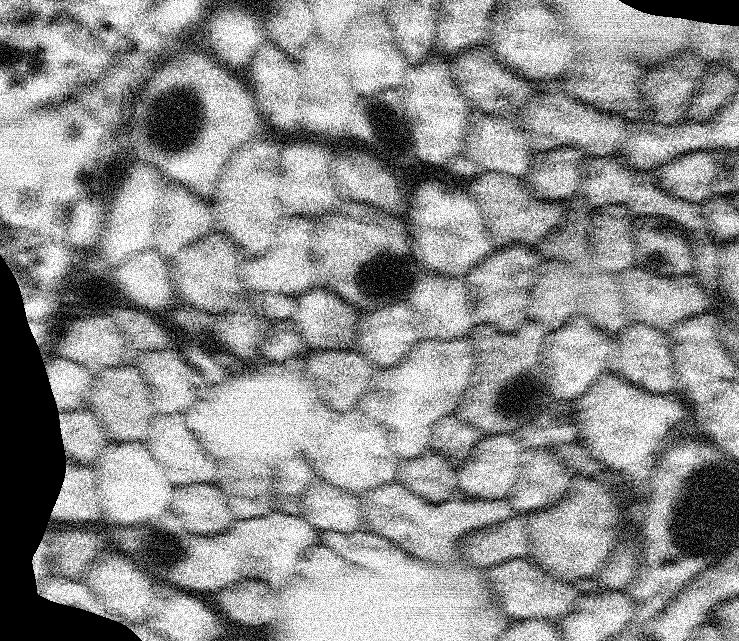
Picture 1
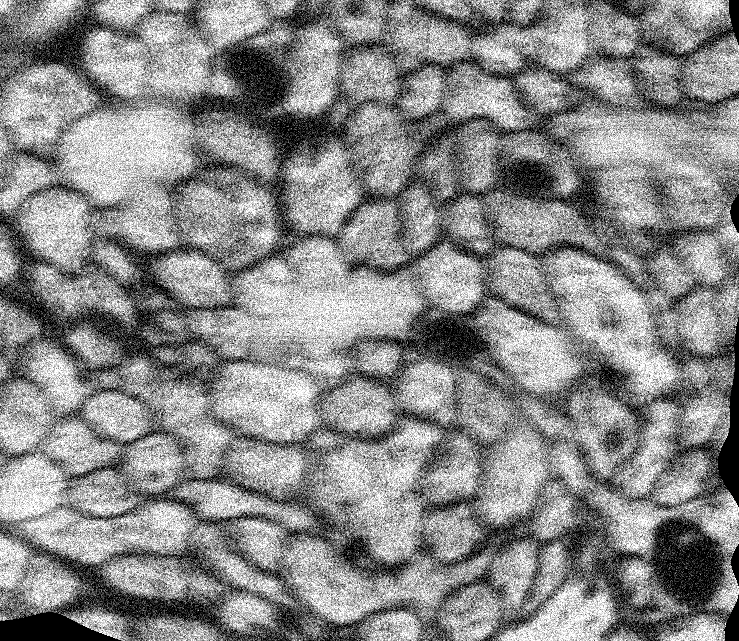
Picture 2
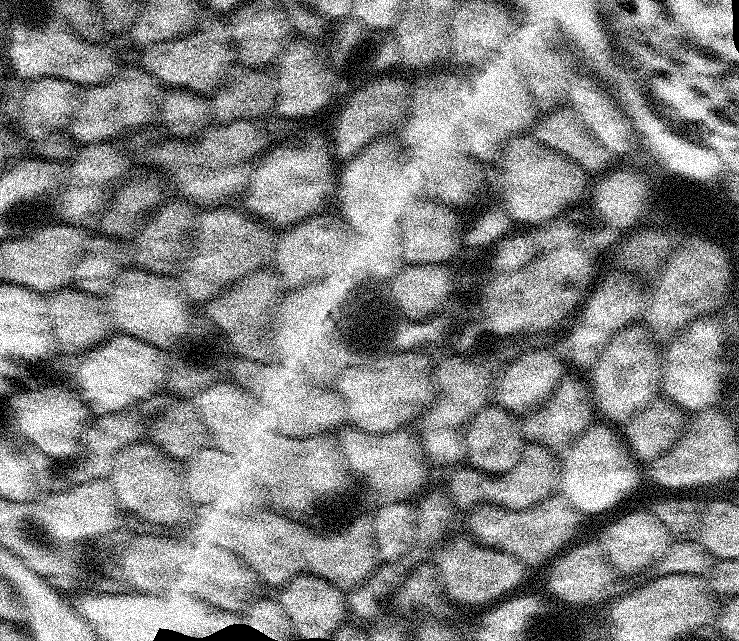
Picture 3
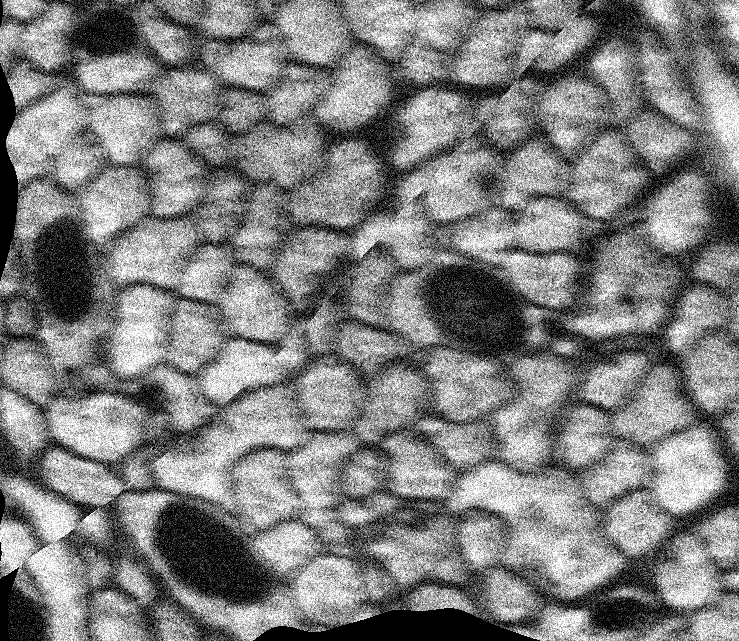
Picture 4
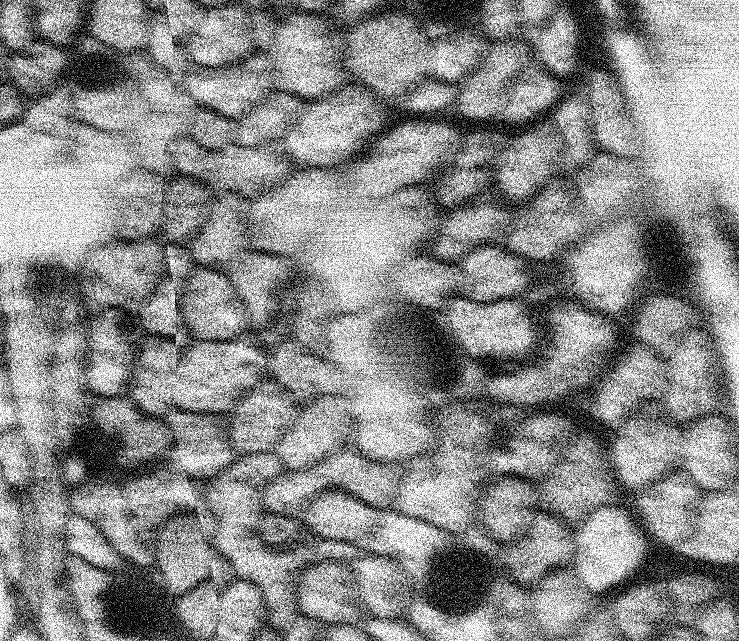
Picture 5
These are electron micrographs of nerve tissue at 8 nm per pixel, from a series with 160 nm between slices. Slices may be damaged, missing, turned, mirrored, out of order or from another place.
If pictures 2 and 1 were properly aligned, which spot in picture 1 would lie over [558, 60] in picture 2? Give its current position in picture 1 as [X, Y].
[718, 153]

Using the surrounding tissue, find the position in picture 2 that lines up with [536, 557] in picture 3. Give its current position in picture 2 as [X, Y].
[87, 566]

